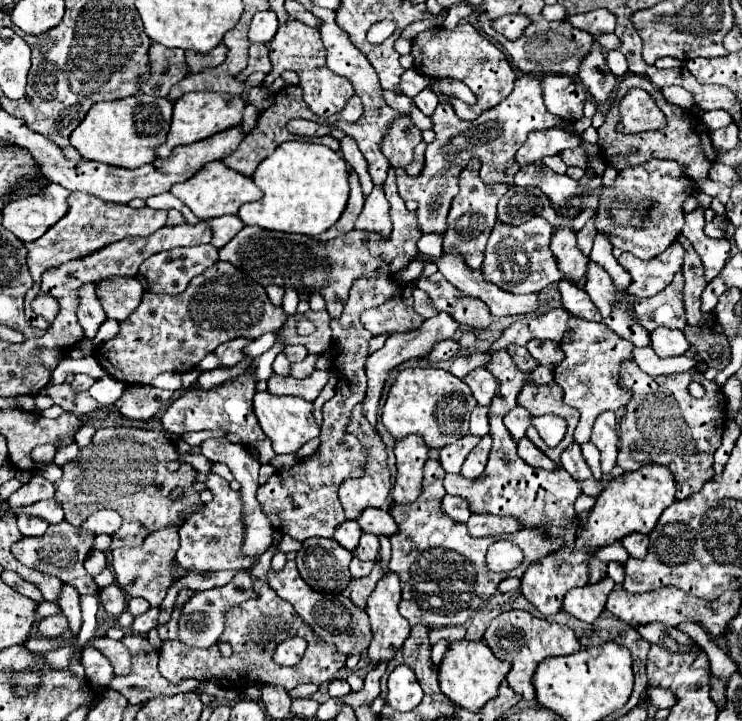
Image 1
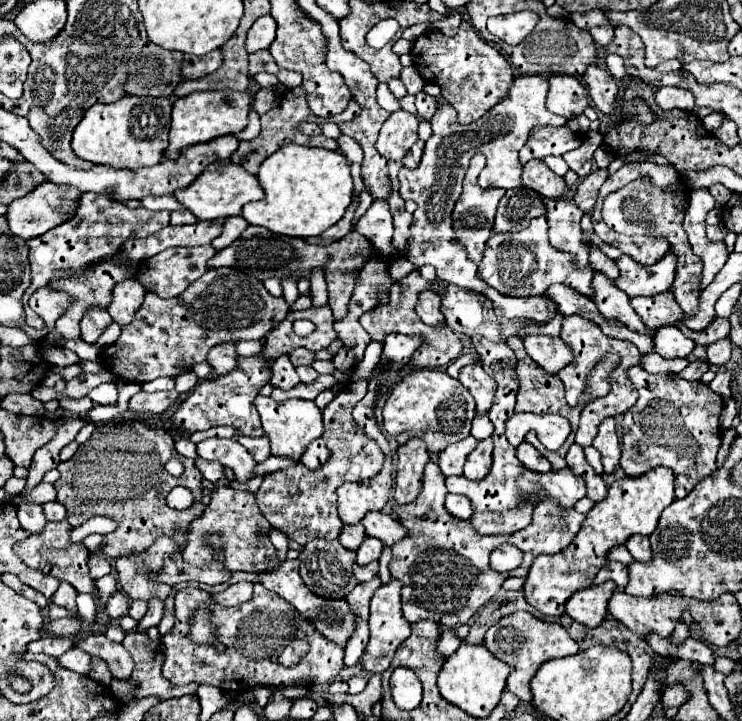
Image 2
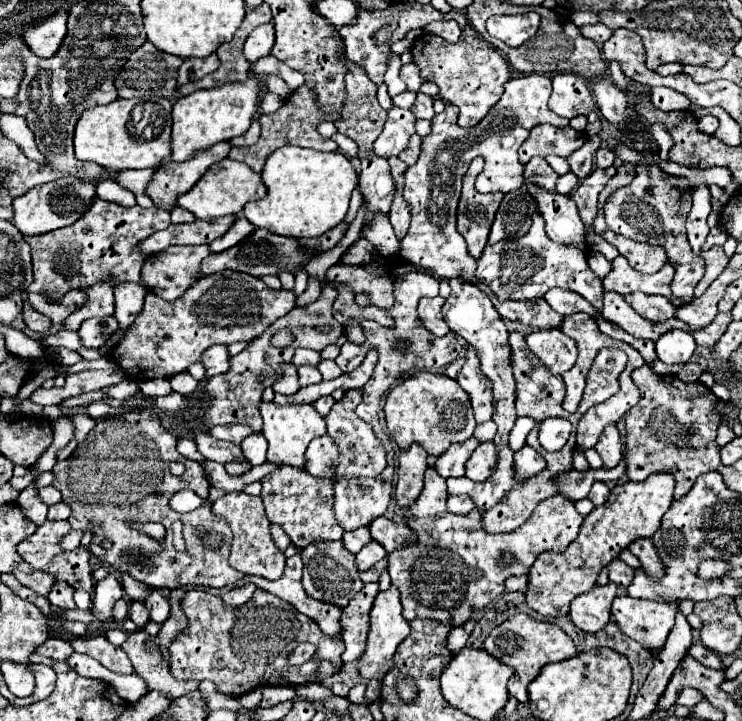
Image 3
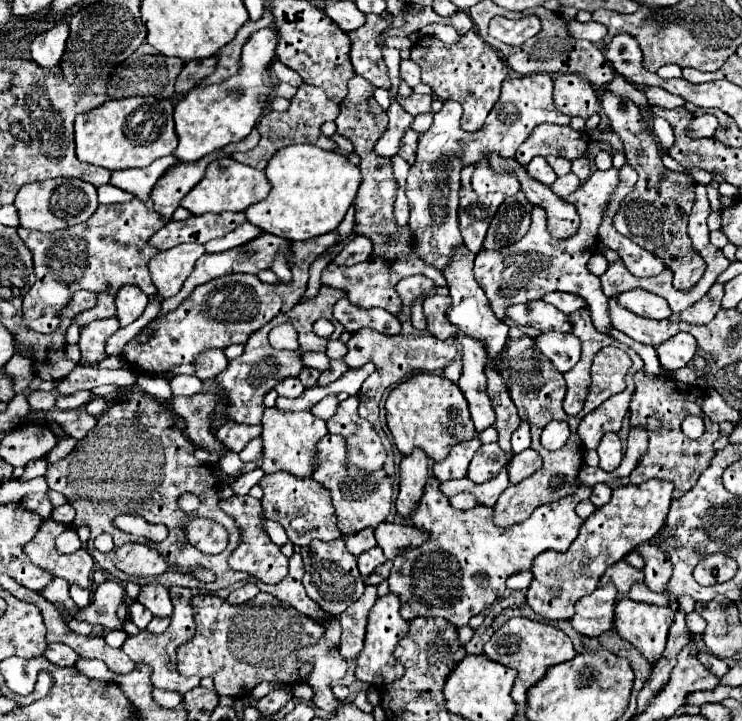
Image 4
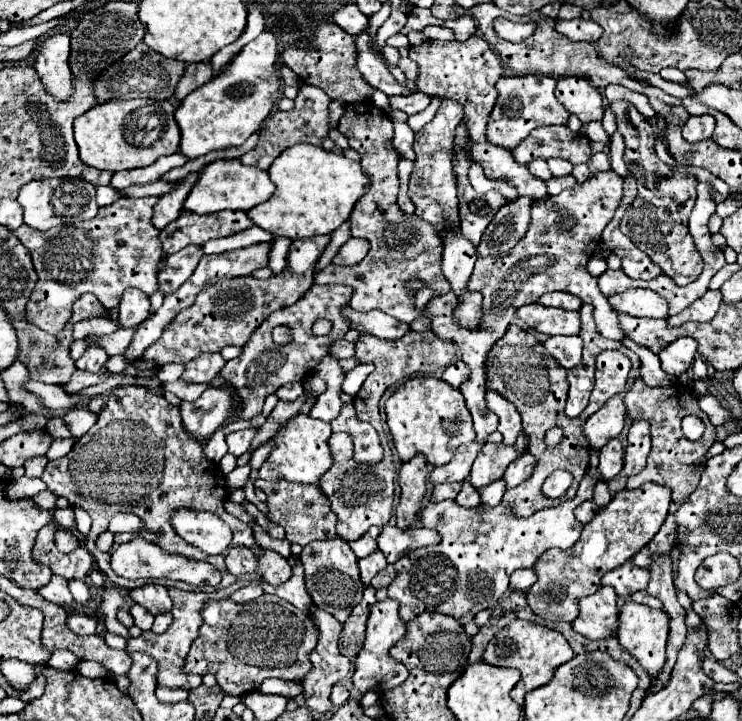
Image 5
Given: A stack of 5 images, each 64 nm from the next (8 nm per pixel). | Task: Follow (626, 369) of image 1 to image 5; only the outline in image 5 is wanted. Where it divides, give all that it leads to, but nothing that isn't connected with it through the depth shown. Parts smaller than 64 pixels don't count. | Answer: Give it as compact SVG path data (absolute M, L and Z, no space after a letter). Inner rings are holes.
M638 378L636 384L624 396L624 406L626 406L626 414L632 420L648 420L652 426L652 452L648 456L648 466L636 476L628 478L626 490L634 490L646 482L654 482L660 486L668 486L672 490L672 502L682 504L698 486L702 468L696 468L696 462L702 460L706 452L710 450L710 446L714 444L716 428L710 424L710 418L700 410L698 402L692 400L688 386L682 386L682 384L674 384L672 388L648 388L646 384L640 384L640 378ZM682 414L694 414L704 422L706 430L700 440L690 442L682 434L682 428L680 428Z

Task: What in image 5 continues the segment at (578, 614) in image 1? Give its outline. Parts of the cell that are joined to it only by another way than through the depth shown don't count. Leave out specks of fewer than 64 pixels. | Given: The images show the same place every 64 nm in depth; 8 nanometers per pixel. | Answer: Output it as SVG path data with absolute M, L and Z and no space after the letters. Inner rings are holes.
M602 586L596 594L580 600L580 616L572 622L574 632L588 640L604 640L618 632L618 596Z

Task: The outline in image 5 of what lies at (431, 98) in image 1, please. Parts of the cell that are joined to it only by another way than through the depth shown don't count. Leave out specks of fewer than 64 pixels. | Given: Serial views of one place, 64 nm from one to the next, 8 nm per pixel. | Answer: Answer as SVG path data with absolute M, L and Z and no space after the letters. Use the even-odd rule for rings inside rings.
M416 92L412 96L402 96L402 98L400 96L398 98L396 96L390 98L390 108L396 108L400 112L406 112L408 116L422 112L428 104L430 104L430 98L424 92Z

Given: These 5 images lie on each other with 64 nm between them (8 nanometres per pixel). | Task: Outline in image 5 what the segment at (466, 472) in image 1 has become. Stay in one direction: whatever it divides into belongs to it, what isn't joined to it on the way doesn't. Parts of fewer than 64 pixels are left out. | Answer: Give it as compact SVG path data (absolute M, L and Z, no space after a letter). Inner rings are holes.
M484 444L472 464L472 472L470 472L472 486L484 488L484 486L492 484L494 480L502 478L508 464L514 462L518 456L520 456L520 452L516 450L516 446Z

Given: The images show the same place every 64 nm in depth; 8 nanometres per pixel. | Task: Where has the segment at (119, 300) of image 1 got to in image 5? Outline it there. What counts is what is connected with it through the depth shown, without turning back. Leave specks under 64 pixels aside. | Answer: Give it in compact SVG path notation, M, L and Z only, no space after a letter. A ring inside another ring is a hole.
M128 288L118 310L118 324L124 328L136 328L150 316L150 298L136 288Z

